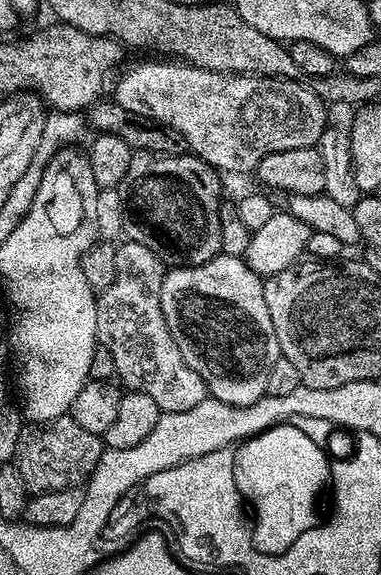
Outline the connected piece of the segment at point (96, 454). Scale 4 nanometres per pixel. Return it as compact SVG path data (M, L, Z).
M69 415L57 417L39 429L42 430L16 453L16 464L20 475L24 475L27 490L47 493L72 489L89 481L104 452L103 438L92 431L84 431L84 427L80 427L80 423L76 423Z

